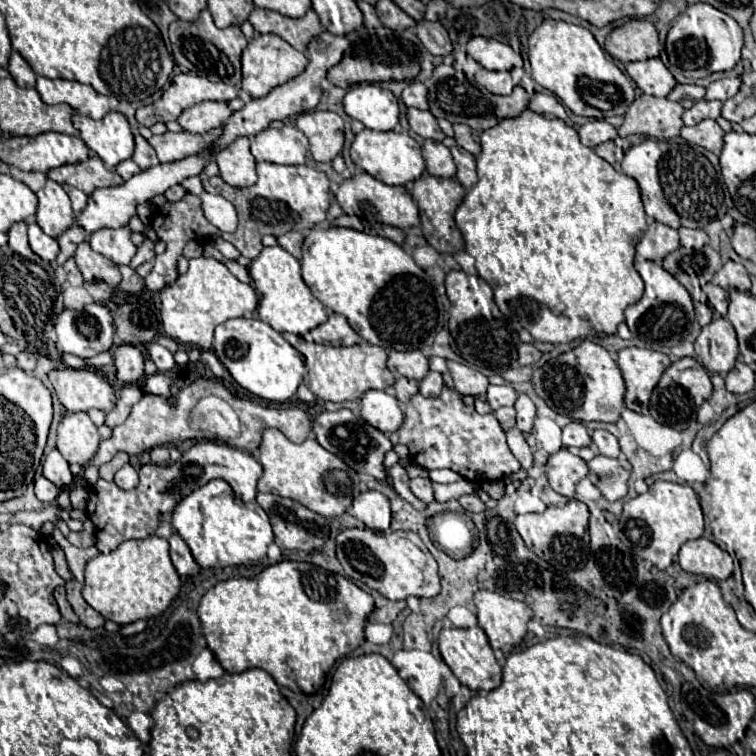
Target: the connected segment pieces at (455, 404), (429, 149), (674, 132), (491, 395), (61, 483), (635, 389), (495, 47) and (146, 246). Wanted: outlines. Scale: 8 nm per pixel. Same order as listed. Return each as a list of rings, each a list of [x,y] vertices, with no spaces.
[[[444,387],[438,397],[414,395],[404,407],[404,423],[390,435],[392,445],[406,445],[416,465],[426,469],[448,467],[472,483],[502,479],[520,469],[506,445],[506,433],[492,413],[480,415],[466,405],[454,387]]]
[[[426,139],[422,145],[422,155],[426,161],[426,171],[430,175],[444,177],[444,179],[452,179],[456,175],[456,165],[452,161],[452,155],[448,147],[444,147],[442,143]]]
[[[640,95],[626,111],[624,123],[618,128],[620,137],[628,135],[644,135],[644,137],[656,137],[656,139],[676,139],[682,129],[682,113],[684,107],[676,101],[670,99],[660,99],[660,97],[650,97],[650,95]]]
[[[488,385],[488,405],[492,411],[504,407],[504,405],[514,405],[518,399],[518,393],[514,391],[512,385]]]
[[[52,449],[46,455],[46,461],[44,461],[44,477],[50,479],[60,489],[74,485],[74,475],[72,475],[72,471],[68,467],[68,461],[58,453],[58,449]]]
[[[626,347],[618,353],[618,367],[626,381],[624,403],[636,413],[648,413],[648,401],[658,379],[670,365],[668,355],[652,349]]]
[[[472,37],[466,45],[468,55],[472,55],[484,69],[490,71],[510,71],[512,67],[522,67],[522,57],[510,47],[496,39]]]
[[[144,237],[142,245],[138,247],[136,255],[134,255],[134,257],[132,257],[132,261],[130,261],[130,267],[132,267],[132,269],[136,269],[138,265],[142,265],[144,261],[150,261],[152,257],[154,257],[154,241],[152,241],[152,239],[148,239],[148,237]]]

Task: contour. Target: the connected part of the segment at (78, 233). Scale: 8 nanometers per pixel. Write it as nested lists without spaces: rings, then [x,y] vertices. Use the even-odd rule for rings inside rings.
[[[70,227],[66,229],[60,237],[58,237],[58,245],[60,245],[60,253],[58,253],[58,265],[64,265],[70,257],[74,257],[76,245],[82,243],[84,239],[88,239],[88,233],[80,227]]]

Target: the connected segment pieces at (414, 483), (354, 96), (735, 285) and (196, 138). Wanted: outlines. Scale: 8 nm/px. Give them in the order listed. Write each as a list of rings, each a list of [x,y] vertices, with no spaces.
[[[422,477],[410,479],[410,489],[420,501],[424,501],[424,503],[434,501],[434,491],[432,491],[432,481],[430,479],[422,479]]]
[[[376,83],[350,86],[344,97],[344,111],[374,131],[392,131],[398,125],[398,99]]]
[[[728,261],[714,275],[712,283],[722,287],[722,289],[732,287],[732,289],[738,289],[738,291],[748,291],[750,289],[750,275],[748,275],[748,271],[746,271],[746,267],[742,263]]]
[[[212,129],[204,135],[196,135],[196,133],[164,133],[164,135],[152,135],[148,139],[148,143],[154,147],[154,151],[158,153],[160,163],[168,163],[168,161],[176,161],[176,159],[184,159],[188,155],[194,155],[198,151],[202,151],[204,147],[214,147],[214,139],[218,137],[220,129]]]

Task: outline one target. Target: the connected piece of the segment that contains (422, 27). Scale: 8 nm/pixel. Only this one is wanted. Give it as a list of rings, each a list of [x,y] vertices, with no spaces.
[[[420,21],[418,23],[418,39],[424,43],[424,47],[432,53],[432,55],[450,55],[452,53],[452,41],[448,37],[448,31],[438,23],[430,23],[430,21]]]

